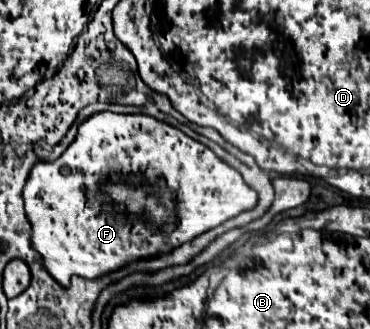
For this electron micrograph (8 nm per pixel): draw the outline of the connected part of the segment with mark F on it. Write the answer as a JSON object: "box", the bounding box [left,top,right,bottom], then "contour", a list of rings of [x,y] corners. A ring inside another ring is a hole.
{"box":[22,112,258,288],"contour":[[[110,112],[92,114],[84,120],[78,126],[76,140],[60,158],[54,162],[36,162],[24,184],[22,198],[32,228],[32,248],[38,252],[42,268],[62,288],[70,286],[72,276],[96,280],[130,262],[168,254],[258,204],[256,190],[252,190],[232,166],[182,130],[148,114]],[[116,172],[142,174],[144,178],[118,176],[108,184]],[[156,176],[166,180],[168,186],[160,180],[148,182]],[[102,184],[106,184],[104,192],[108,192],[108,200],[100,190]],[[174,198],[176,216],[170,224],[172,214],[164,200],[174,202]],[[110,206],[122,206],[120,212],[126,218],[142,216],[142,222],[140,218],[134,222],[124,220]]]}

